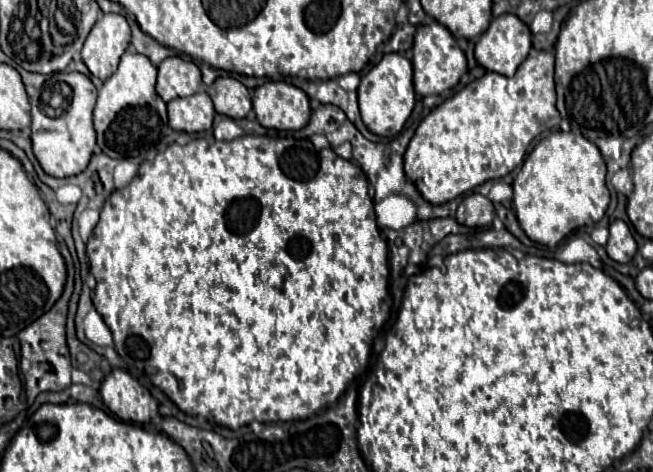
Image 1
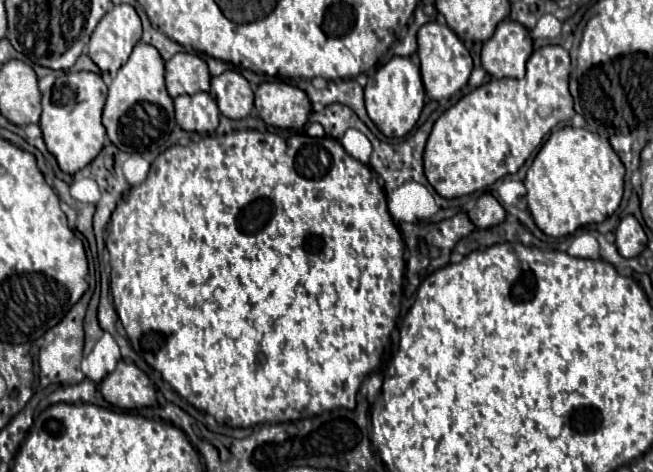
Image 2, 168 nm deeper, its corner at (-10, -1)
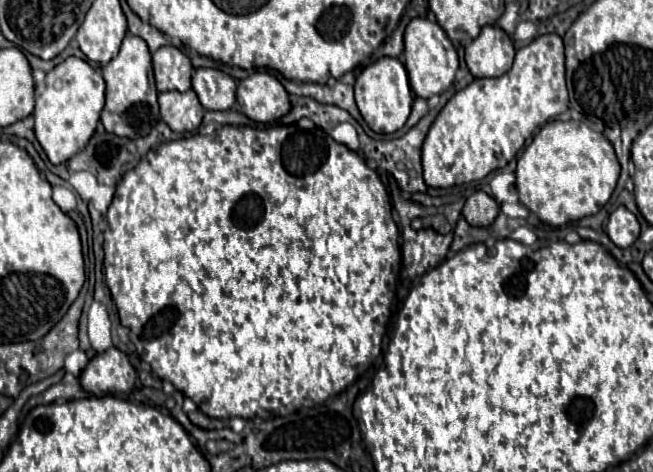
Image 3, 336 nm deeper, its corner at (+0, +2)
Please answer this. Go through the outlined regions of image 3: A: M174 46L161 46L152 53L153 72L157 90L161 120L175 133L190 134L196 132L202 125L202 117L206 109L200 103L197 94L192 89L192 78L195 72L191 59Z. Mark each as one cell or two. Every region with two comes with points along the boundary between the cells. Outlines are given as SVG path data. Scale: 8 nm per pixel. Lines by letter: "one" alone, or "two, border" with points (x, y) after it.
A: two, border (191, 89), (186, 91), (162, 91), (159, 93)

